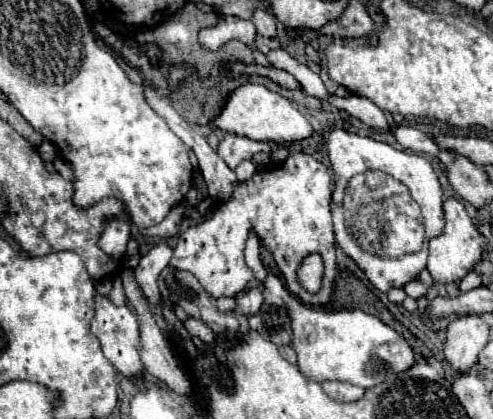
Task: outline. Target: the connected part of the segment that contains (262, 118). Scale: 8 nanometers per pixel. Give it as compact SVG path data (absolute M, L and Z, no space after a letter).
M246 83L236 87L226 99L226 109L222 109L218 121L214 121L212 127L218 127L226 133L250 137L254 141L274 141L274 143L292 143L312 135L312 125L294 107L294 103L282 97L280 93L266 89L260 83Z

